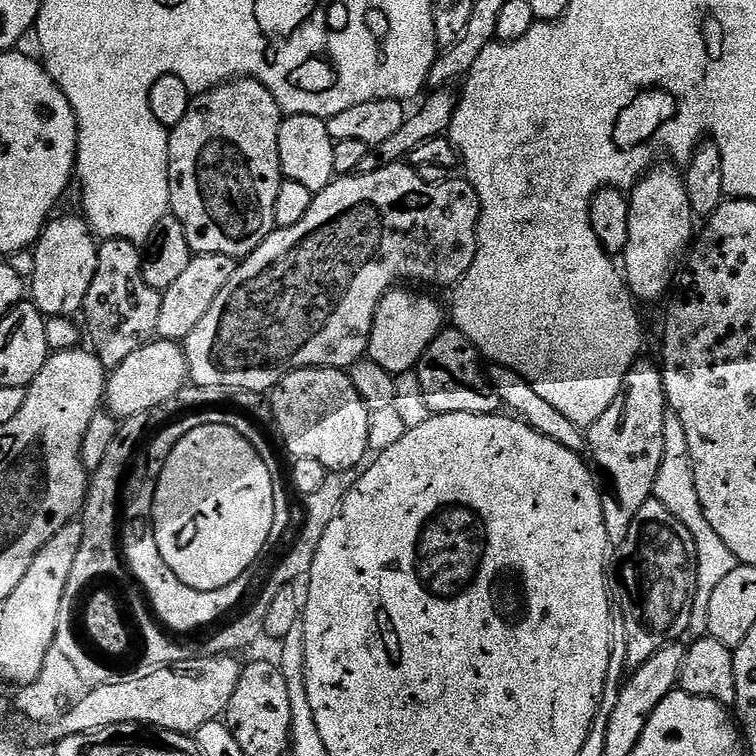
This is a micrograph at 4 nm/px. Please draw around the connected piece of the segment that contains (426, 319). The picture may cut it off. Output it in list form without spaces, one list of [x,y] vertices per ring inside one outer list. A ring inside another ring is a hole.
[[[397,286],[382,298],[368,343],[367,359],[378,362],[382,370],[393,374],[413,371],[416,363],[422,358],[426,346],[434,342],[434,338],[446,324],[445,309],[443,312],[430,297],[407,292],[404,288],[407,287]]]

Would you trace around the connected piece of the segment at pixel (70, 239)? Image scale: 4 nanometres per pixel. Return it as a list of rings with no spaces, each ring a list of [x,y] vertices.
[[[64,216],[61,220],[49,219],[34,245],[30,256],[30,300],[46,318],[72,318],[83,309],[86,294],[90,294],[90,282],[98,270],[97,237],[88,227],[87,219]]]

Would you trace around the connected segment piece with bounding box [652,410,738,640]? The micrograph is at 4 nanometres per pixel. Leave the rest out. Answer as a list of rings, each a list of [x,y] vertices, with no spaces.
[[[670,410],[666,414],[666,442],[662,450],[662,466],[658,466],[658,478],[654,482],[652,495],[662,502],[686,530],[690,530],[690,538],[694,538],[694,546],[698,554],[698,586],[694,598],[694,610],[690,614],[688,632],[692,640],[703,640],[708,636],[708,619],[706,610],[710,606],[710,598],[722,578],[727,578],[736,568],[737,559],[730,546],[718,538],[718,533],[710,522],[706,522],[706,514],[702,510],[702,502],[698,502],[698,486],[694,486],[694,466],[690,462],[690,445],[686,442],[686,430],[682,430],[682,422]]]

